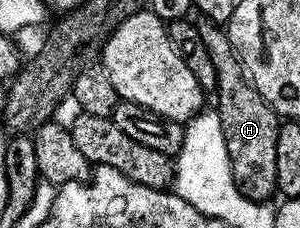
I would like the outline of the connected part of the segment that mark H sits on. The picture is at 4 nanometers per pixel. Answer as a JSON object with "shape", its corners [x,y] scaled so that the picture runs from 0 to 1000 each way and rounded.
{"shape":[[[683,79],[653,101],[653,123],[673,162],[673,197],[687,197],[687,232],[700,232],[700,268],[713,268],[713,482],[733,504],[777,785],[817,864],[863,882],[903,877],[903,855],[923,851],[927,583],[937,509],[867,421],[860,390],[847,390],[837,346],[813,311],[807,268],[787,246],[757,132],[737,105]]]}

